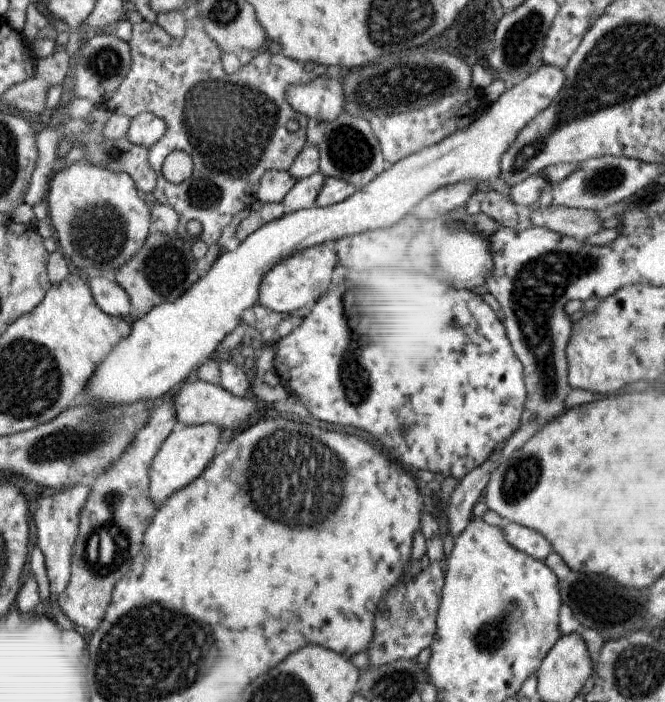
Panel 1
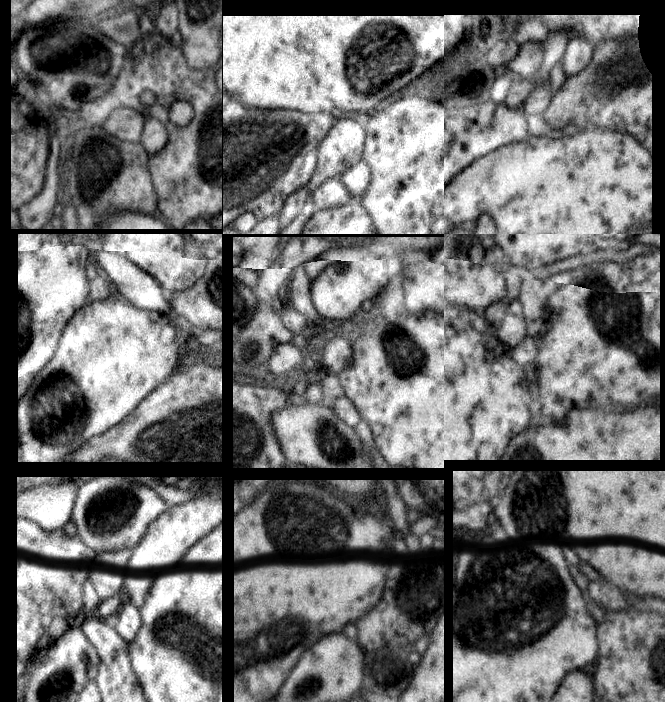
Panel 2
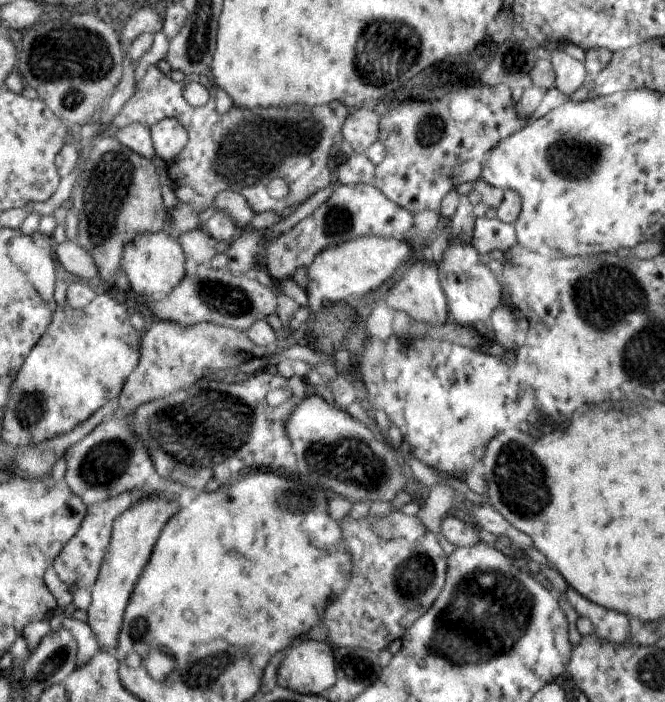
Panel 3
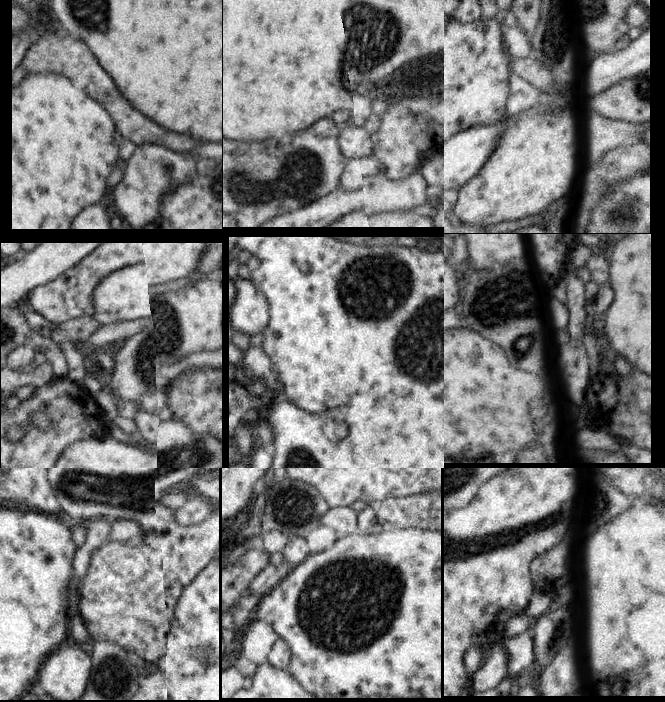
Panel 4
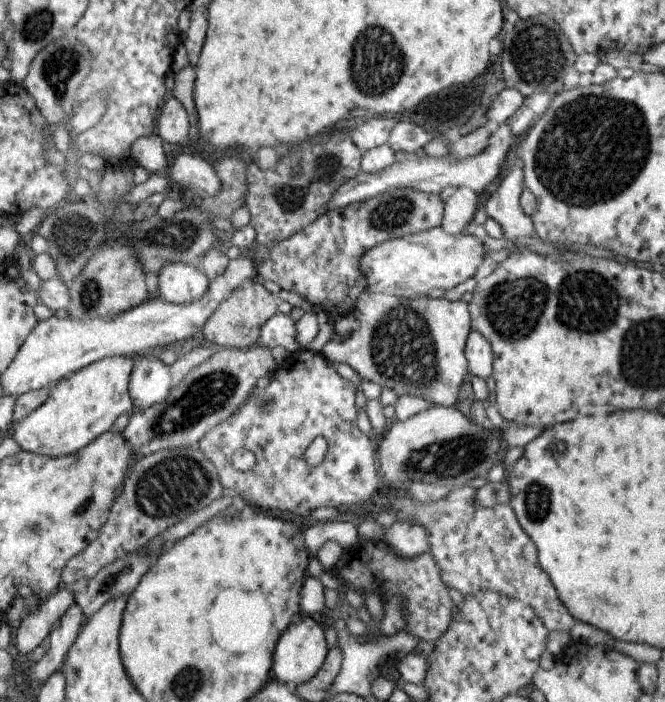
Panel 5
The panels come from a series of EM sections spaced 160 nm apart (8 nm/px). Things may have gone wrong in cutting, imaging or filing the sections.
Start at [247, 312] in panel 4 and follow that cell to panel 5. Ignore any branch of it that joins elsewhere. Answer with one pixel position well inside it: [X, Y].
[478, 354]

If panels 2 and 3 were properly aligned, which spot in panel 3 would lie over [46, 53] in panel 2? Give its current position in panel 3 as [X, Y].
[48, 56]

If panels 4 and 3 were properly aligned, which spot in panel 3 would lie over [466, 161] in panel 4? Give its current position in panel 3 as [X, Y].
[18, 383]

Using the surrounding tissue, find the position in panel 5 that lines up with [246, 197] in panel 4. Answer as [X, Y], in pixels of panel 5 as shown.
[267, 187]

